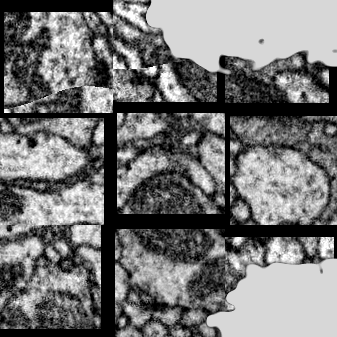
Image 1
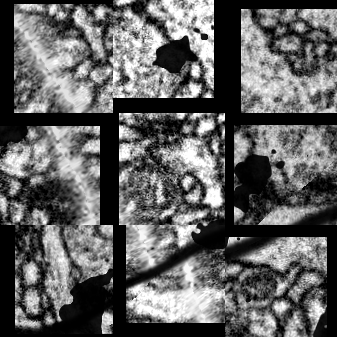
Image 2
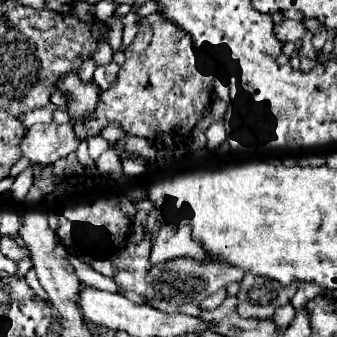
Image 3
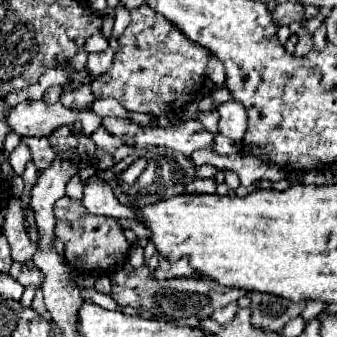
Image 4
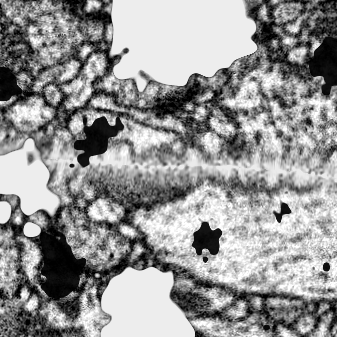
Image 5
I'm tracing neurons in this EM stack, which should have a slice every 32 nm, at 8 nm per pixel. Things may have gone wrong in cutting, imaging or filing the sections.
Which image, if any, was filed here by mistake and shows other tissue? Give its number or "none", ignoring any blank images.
1

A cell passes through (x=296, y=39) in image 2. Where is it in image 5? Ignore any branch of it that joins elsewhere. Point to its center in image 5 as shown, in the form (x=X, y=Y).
(x=286, y=12)

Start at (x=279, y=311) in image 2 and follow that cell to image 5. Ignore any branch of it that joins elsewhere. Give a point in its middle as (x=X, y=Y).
(x=305, y=325)

